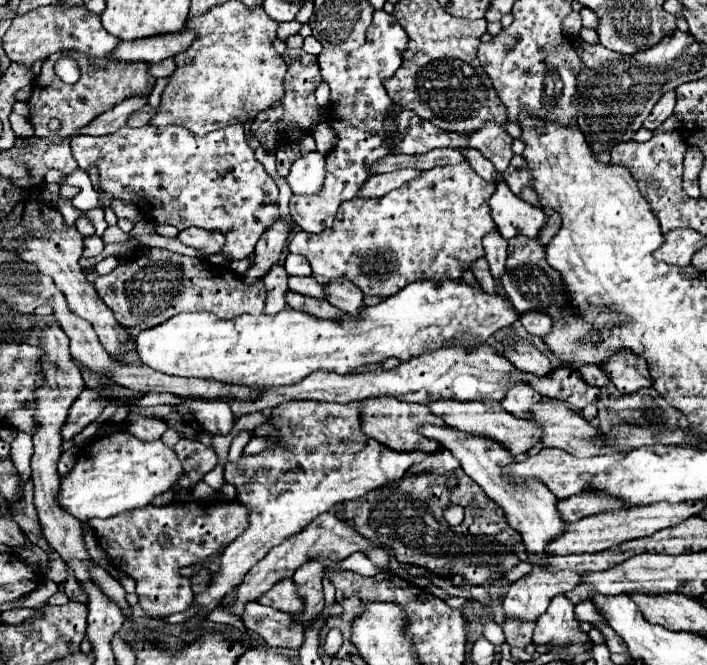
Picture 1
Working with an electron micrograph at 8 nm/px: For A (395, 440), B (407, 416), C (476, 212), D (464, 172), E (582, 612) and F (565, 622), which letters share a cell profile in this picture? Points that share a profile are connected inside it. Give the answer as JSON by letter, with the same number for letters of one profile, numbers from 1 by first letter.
{"A":1,"B":1,"C":2,"D":2,"E":3,"F":4}

